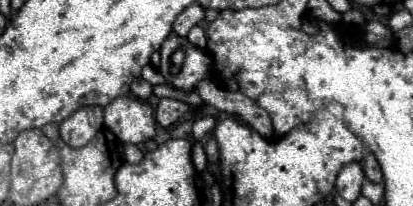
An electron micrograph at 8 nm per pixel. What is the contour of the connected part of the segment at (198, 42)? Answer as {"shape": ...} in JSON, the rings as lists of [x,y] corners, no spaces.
{"shape":[[[195,25],[195,27],[189,31],[187,39],[189,39],[195,47],[199,47],[199,49],[205,49],[205,47],[207,47],[207,37],[205,37],[205,31],[203,31],[203,27],[199,27],[199,25]]]}

